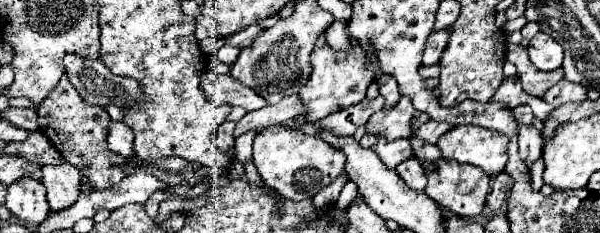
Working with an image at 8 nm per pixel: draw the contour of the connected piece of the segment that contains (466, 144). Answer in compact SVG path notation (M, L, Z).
M458 125L438 139L438 147L444 159L478 165L488 175L504 171L508 163L508 135L484 127Z

